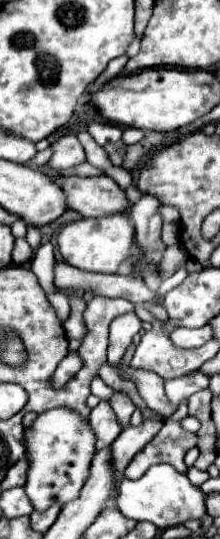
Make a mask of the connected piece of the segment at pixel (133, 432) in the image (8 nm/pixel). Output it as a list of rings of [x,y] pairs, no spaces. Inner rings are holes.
[[[154,414],[152,418],[146,418],[140,426],[130,426],[126,428],[112,444],[112,456],[114,456],[114,468],[116,468],[116,478],[118,482],[124,476],[126,466],[130,464],[130,460],[134,458],[134,454],[138,454],[162,428],[162,420]]]

